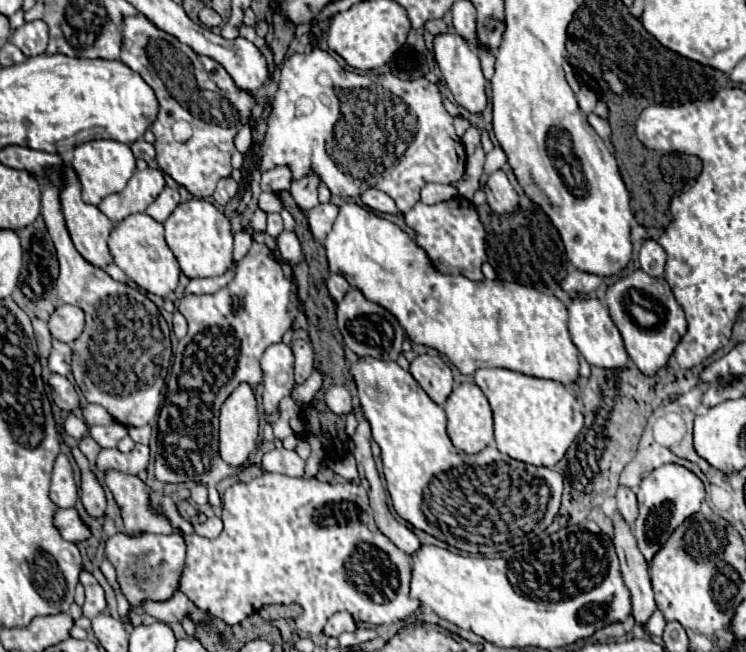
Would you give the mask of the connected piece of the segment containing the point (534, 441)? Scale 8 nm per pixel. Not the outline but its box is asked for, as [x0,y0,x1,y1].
[474,369,584,469]

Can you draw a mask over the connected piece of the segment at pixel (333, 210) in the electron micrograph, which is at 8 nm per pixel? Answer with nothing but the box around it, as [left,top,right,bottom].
[308,203,340,243]

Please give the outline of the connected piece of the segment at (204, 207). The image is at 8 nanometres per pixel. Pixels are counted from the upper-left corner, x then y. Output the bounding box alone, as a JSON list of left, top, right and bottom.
[164,199,234,277]

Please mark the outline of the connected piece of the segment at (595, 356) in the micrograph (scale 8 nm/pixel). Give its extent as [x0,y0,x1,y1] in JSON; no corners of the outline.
[568,293,628,369]

